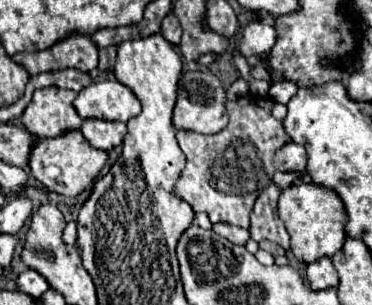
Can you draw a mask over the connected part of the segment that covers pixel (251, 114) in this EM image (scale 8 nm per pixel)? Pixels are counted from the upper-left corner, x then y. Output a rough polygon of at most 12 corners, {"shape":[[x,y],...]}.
{"shape":[[228,101],[216,135],[176,131],[176,195],[212,223],[248,227],[286,105]]}

